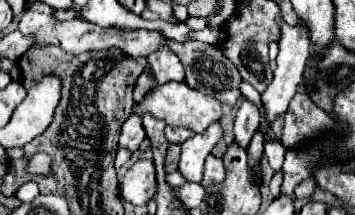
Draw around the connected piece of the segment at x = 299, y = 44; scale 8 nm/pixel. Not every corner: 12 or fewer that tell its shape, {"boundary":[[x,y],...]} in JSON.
{"boundary":[[303,23],[279,25],[275,77],[261,95],[268,120],[287,111],[311,43]]}

